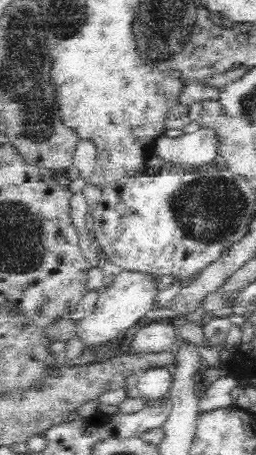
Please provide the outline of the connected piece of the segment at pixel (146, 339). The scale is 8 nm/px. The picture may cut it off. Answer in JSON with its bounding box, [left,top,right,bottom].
[130,321,178,355]

